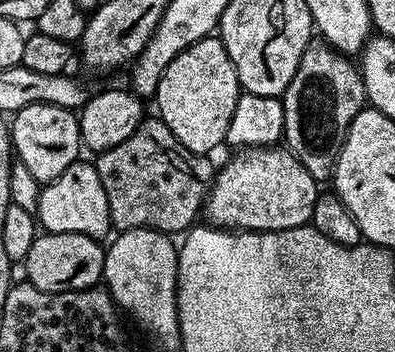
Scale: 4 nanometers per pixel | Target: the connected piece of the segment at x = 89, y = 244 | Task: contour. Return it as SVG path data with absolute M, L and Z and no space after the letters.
M42 232L31 243L31 251L25 257L28 284L39 291L66 293L76 289L92 289L102 280L105 271L105 249L96 237L74 233Z

